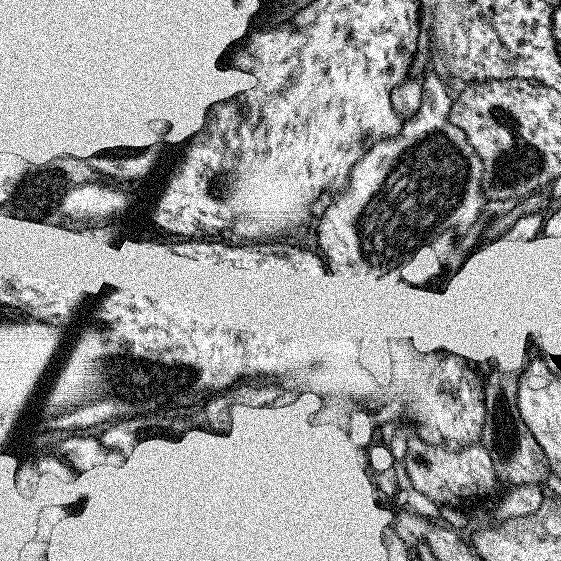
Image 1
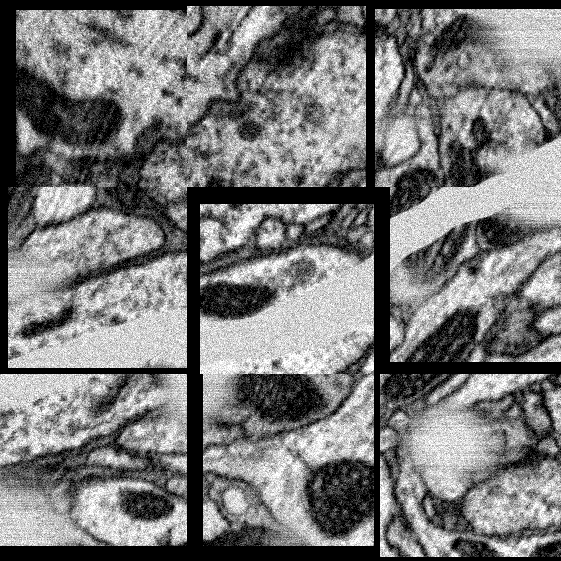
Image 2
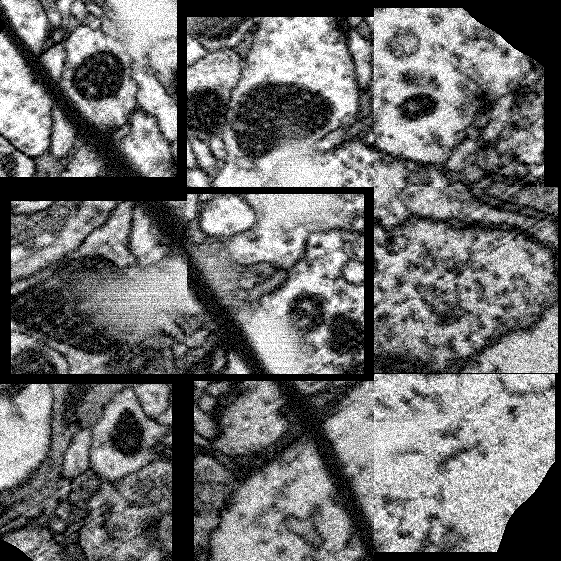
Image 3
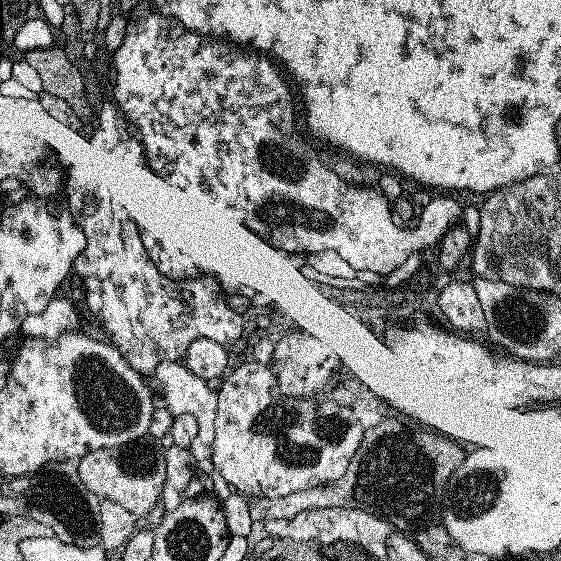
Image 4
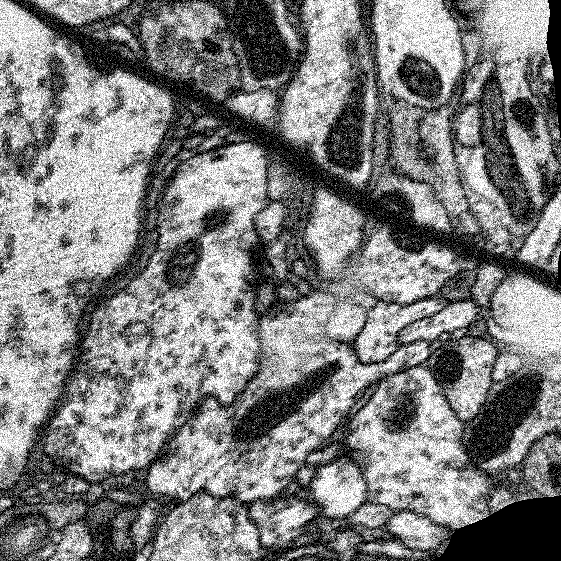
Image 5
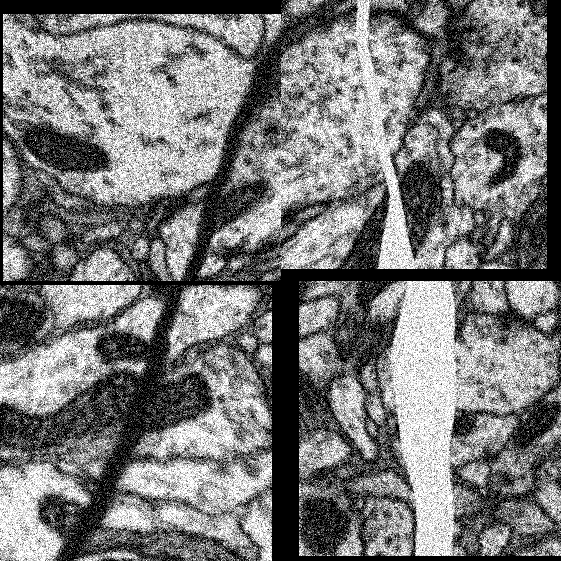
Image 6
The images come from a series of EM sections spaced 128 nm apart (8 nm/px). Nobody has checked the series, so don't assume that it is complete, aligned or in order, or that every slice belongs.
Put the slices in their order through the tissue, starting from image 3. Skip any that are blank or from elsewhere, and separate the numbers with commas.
3, 4, 5, 6, 1, 2

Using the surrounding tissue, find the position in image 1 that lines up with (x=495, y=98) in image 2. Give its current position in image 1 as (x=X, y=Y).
(x=505, y=80)

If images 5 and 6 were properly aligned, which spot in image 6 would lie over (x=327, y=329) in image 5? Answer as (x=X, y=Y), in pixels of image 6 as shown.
(x=325, y=296)

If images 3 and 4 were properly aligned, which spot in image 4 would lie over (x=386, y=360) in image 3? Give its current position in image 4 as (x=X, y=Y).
(x=274, y=117)

